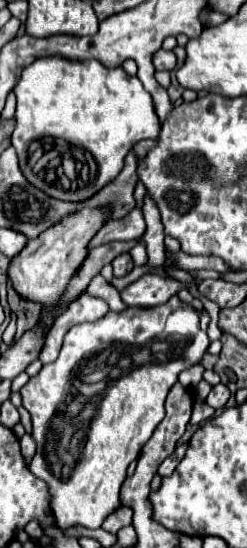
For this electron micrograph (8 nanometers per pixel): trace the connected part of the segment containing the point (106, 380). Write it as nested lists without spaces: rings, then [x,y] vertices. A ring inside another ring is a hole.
[[[173,296],[165,304],[149,310],[109,310],[101,320],[77,324],[65,336],[59,358],[51,364],[45,364],[41,372],[23,386],[23,406],[33,418],[33,438],[37,442],[37,452],[31,460],[31,472],[47,482],[53,498],[51,508],[59,526],[67,528],[79,524],[85,528],[99,528],[103,520],[121,506],[119,490],[125,480],[127,466],[137,460],[143,444],[163,420],[163,402],[171,386],[177,382],[181,370],[199,364],[207,352],[211,342],[207,336],[209,316],[205,310],[197,312],[201,320],[201,330],[197,334],[181,336],[165,332],[165,322],[177,308],[185,308],[185,304]]]

